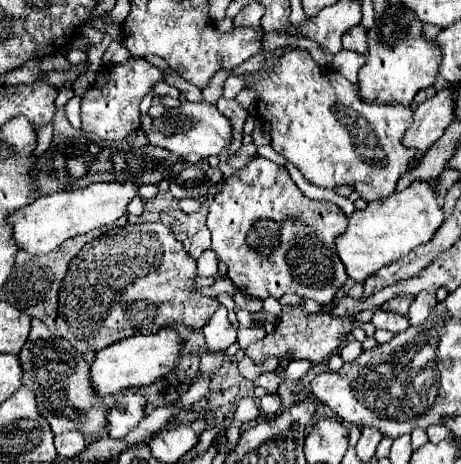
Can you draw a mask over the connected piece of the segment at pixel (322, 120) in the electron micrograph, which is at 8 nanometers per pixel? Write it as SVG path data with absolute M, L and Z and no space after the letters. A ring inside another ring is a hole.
M294 48L292 52L282 54L278 60L274 60L274 52L268 52L266 56L266 62L274 64L274 74L258 82L254 82L250 74L244 74L244 78L246 86L254 88L258 94L258 118L272 124L272 148L282 154L290 164L294 164L308 182L320 188L352 186L360 194L360 198L368 202L390 196L396 188L398 178L406 174L410 164L418 158L416 150L404 146L402 142L404 132L412 124L414 108L402 104L364 102L356 84L348 82L340 72L330 72L330 68L326 68L324 74L324 68L320 68L302 48Z

